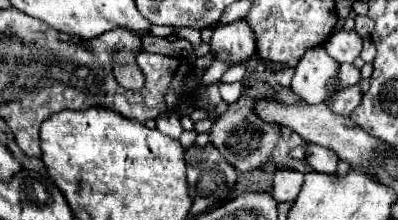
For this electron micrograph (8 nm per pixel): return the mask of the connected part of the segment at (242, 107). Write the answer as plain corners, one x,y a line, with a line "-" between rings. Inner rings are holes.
259,83
249,87
247,95
243,95
237,103
233,103
211,127
209,133
211,145
215,145
219,153
223,153
225,161
231,161
231,165
235,165
235,169
241,173
251,173
259,169
261,163
265,163
271,157
271,151
279,141
279,127
263,123
253,111
253,99
267,99
267,97
271,99
269,85

